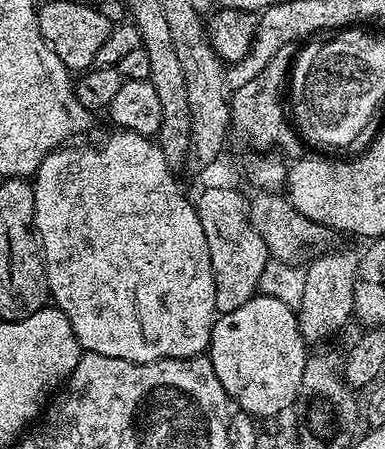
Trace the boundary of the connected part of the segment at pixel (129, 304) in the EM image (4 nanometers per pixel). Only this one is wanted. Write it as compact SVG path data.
M120 130L112 132L108 139L101 146L72 146L73 144L65 144L59 150L50 152L46 156L46 160L42 160L42 164L36 169L34 175L34 208L36 209L36 217L34 219L34 229L38 235L40 249L44 256L44 271L48 277L48 292L51 301L54 303L57 310L61 310L70 320L70 324L74 328L76 338L80 342L81 351L89 354L97 354L98 356L110 356L118 360L130 360L131 362L157 362L163 358L199 358L211 347L212 344L212 326L216 323L218 317L216 305L214 304L214 272L210 264L210 248L206 248L206 232L202 232L202 224L196 215L196 208L191 197L184 198L184 194L180 191L180 186L176 183L174 168L166 160L166 156L162 152L159 141L153 140L146 134L135 134L129 130Z

